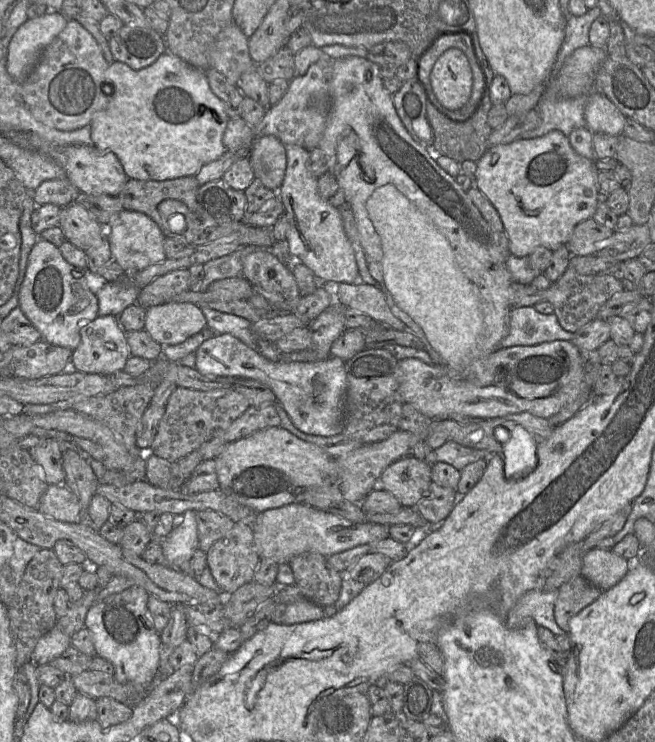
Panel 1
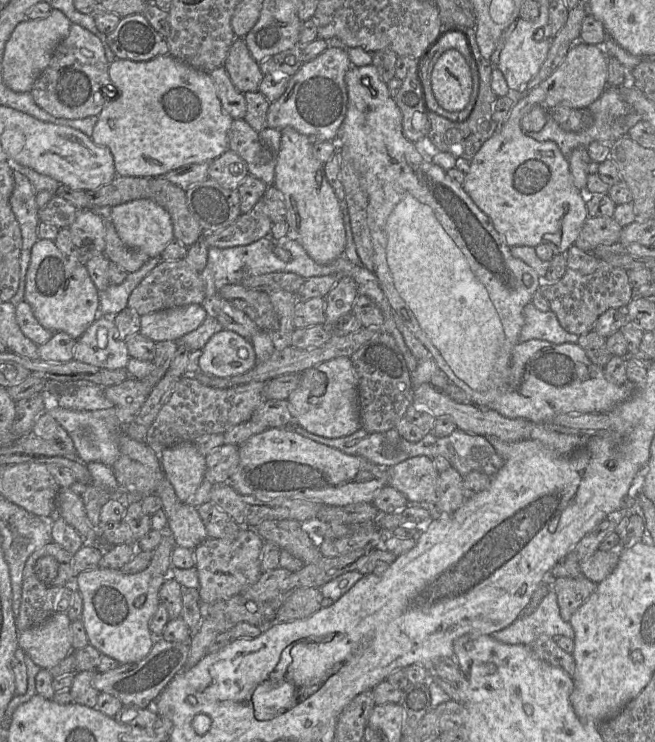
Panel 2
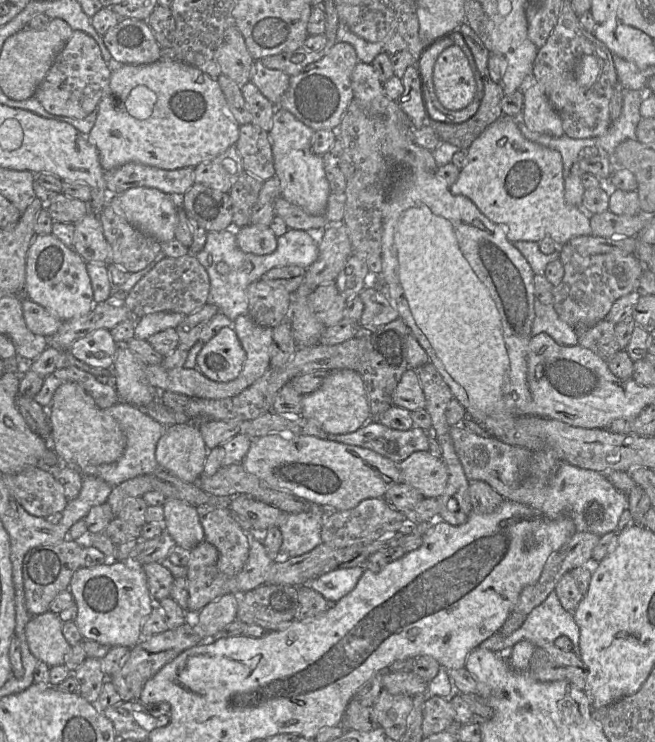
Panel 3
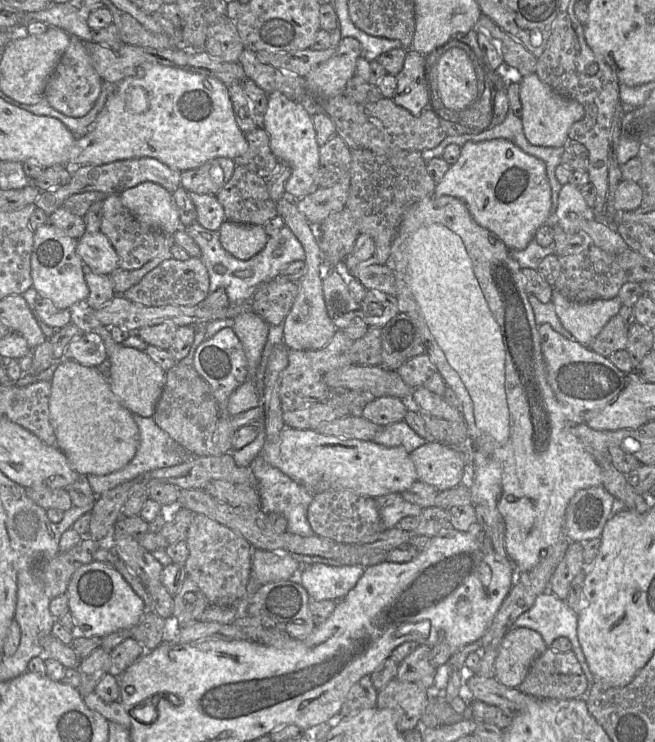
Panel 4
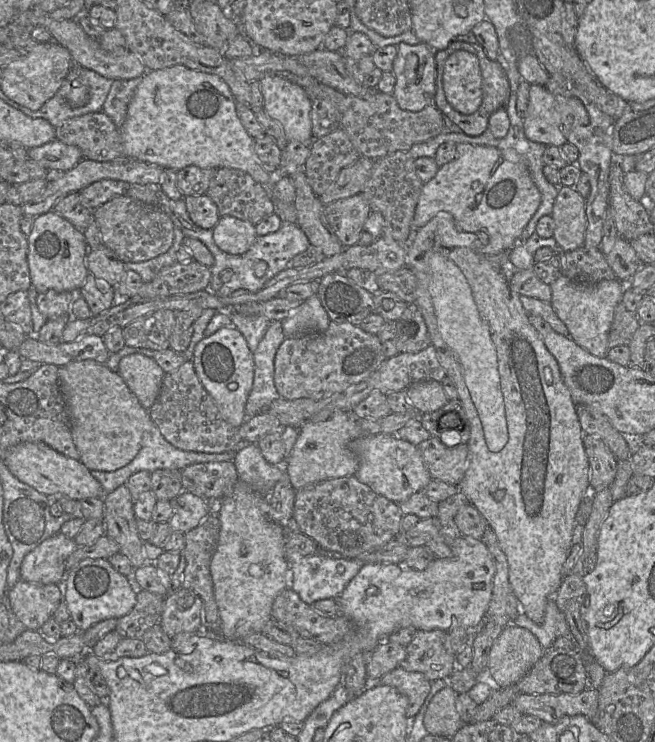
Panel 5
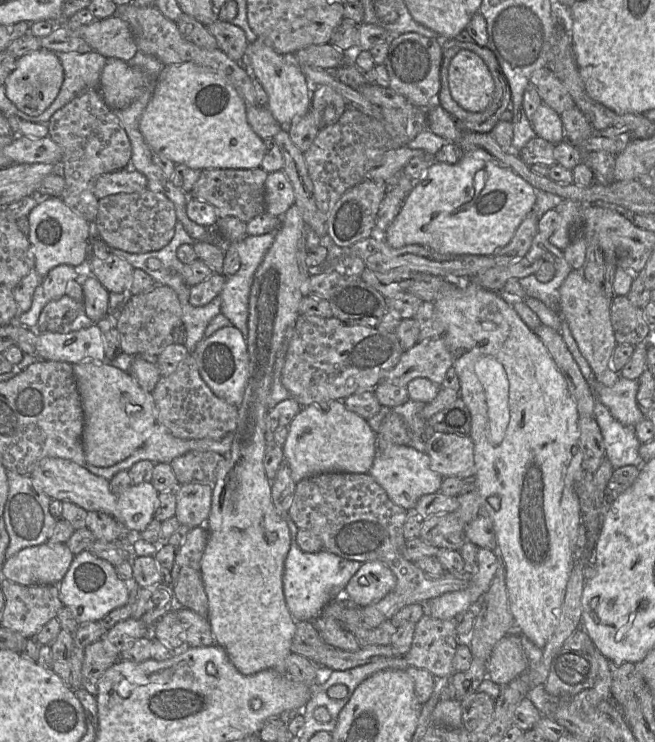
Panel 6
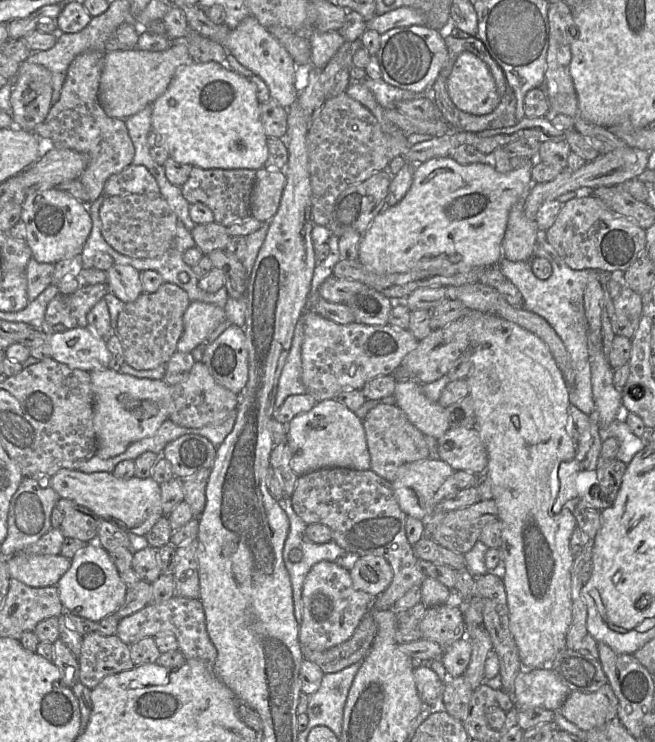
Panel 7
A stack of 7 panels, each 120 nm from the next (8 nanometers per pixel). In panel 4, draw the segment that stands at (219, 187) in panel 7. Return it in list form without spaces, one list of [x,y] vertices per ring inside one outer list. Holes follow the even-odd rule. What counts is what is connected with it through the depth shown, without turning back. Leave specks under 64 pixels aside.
[[[237,164],[226,185],[215,195],[228,221],[264,226],[278,215],[268,193],[266,179]]]

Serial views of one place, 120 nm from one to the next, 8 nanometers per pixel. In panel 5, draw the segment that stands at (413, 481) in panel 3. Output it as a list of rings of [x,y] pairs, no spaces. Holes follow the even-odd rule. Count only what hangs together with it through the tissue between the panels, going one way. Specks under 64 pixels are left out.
[[[431,437],[417,445],[417,448],[433,480],[459,485],[468,468],[467,444],[447,447],[439,438]]]

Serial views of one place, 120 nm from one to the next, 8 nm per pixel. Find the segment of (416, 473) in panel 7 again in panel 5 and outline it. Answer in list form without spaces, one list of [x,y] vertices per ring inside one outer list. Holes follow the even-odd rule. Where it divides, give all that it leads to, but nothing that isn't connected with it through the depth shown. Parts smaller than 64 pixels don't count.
[[[362,435],[349,448],[358,460],[357,479],[375,493],[400,504],[415,493],[423,491],[432,480],[417,446],[392,435]]]

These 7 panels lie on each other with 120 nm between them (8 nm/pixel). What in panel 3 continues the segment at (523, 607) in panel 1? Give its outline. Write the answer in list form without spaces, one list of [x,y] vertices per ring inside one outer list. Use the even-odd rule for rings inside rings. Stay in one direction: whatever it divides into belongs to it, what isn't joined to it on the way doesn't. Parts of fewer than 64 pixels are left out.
[[[552,591],[546,600],[539,606],[535,607],[531,613],[526,616],[526,619],[522,625],[515,630],[511,635],[504,637],[500,633],[495,633],[485,641],[483,641],[478,647],[482,649],[488,649],[497,653],[504,654],[508,652],[513,645],[519,641],[530,641],[535,647],[548,647],[554,644],[554,641],[560,636],[567,636],[573,644],[573,652],[581,658],[579,648],[579,627],[575,623],[573,612],[565,610],[555,591]]]

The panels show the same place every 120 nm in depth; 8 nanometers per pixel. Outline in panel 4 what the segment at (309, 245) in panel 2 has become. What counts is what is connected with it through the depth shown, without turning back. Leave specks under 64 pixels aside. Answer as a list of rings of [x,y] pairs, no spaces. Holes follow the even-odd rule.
[[[278,91],[268,94],[268,105],[264,116],[264,127],[270,138],[270,147],[279,162],[288,163],[291,175],[285,183],[286,195],[294,200],[301,199],[318,189],[316,174],[319,168],[319,145],[306,108]]]

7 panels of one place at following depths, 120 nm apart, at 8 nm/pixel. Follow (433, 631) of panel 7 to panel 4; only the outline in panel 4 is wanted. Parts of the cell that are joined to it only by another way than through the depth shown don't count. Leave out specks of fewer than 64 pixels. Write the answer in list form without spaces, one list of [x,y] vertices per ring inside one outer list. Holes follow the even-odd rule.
[[[418,644],[416,649],[398,664],[395,678],[416,683],[420,687],[430,690],[436,673],[436,668],[429,660],[431,649],[425,644]]]

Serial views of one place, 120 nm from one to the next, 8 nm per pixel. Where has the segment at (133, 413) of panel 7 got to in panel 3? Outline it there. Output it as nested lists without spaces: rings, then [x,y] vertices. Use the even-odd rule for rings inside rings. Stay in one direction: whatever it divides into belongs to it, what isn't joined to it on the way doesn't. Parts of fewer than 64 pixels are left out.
[[[67,382],[57,388],[50,406],[51,448],[67,466],[77,469],[109,464],[121,457],[126,438],[118,422],[100,409],[94,399],[77,383]]]

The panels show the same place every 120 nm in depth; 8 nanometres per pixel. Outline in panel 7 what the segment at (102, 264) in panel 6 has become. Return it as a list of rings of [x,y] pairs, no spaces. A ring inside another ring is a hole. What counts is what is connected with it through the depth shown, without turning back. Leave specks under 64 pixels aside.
[[[114,263],[106,272],[110,292],[124,303],[133,302],[144,293],[140,272],[134,267]]]

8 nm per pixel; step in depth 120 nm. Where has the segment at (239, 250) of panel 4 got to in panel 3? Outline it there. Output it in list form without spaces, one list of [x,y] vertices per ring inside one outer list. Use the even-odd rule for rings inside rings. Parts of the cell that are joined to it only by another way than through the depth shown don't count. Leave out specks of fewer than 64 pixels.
[[[247,225],[235,229],[237,246],[245,253],[268,255],[277,248],[277,237],[262,225]]]

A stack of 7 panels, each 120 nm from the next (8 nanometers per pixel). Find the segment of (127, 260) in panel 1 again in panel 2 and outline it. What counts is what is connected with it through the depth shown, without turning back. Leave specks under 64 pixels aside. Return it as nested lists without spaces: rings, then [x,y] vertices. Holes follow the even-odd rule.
[[[132,200],[111,207],[107,211],[98,212],[113,224],[117,234],[126,246],[141,251],[150,258],[160,258],[163,250],[174,239],[173,225],[169,213],[152,200]]]

